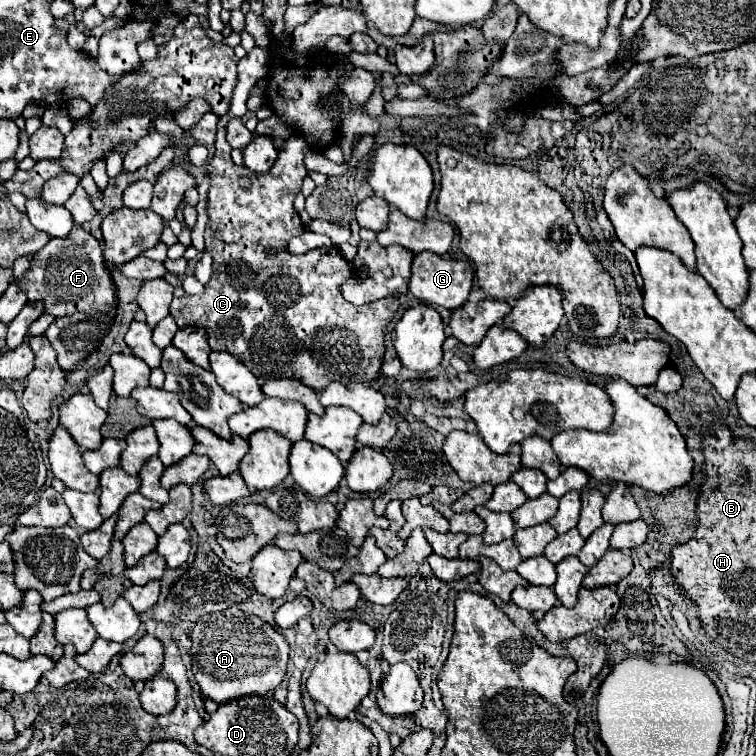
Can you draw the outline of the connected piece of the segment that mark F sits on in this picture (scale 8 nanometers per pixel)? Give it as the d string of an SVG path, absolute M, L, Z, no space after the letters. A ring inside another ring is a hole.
M75 226L67 238L51 238L41 252L35 252L31 258L31 270L19 282L19 286L31 302L43 300L45 312L57 318L75 312L109 312L117 304L115 284L105 268L101 244L91 232L83 230L81 226Z

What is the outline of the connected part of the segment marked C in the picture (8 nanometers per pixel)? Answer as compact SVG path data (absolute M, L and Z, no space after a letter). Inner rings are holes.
M255 46L247 54L247 58L239 60L237 72L239 84L233 90L233 108L229 116L221 118L221 132L217 132L215 140L217 150L207 166L207 172L211 174L211 188L207 196L209 222L205 228L205 252L213 256L213 276L205 284L203 294L175 298L171 302L171 316L175 318L179 328L189 324L205 328L209 334L211 350L229 352L237 356L257 378L263 380L281 376L299 378L303 384L309 384L309 388L315 388L315 392L319 392L333 380L341 384L371 382L379 376L385 352L385 328L389 326L399 308L399 298L385 296L381 302L355 306L347 302L341 294L341 286L353 274L347 260L336 246L309 250L301 256L291 254L287 250L289 240L293 236L303 234L303 222L293 208L293 198L301 190L301 182L307 176L303 158L309 152L309 144L305 142L305 138L297 134L287 138L271 170L259 174L261 178L259 182L255 182L255 188L251 192L239 186L237 178L243 174L243 166L237 166L231 160L231 146L225 140L225 124L231 118L243 118L247 114L247 98L255 82L259 80L259 76L269 74L269 60L265 52Z

